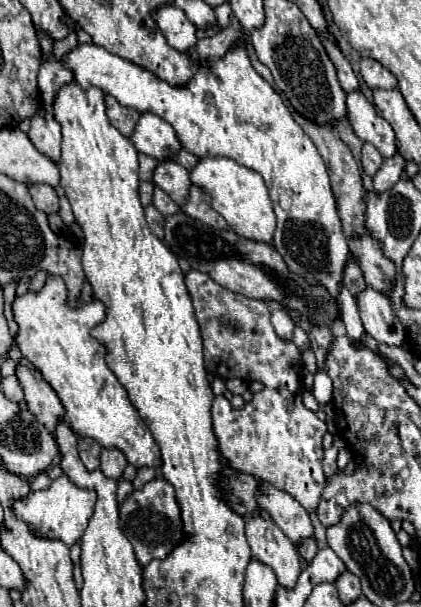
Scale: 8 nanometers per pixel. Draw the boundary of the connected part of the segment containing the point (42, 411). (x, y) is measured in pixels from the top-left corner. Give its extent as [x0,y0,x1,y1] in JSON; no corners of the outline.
[17,366,65,434]

